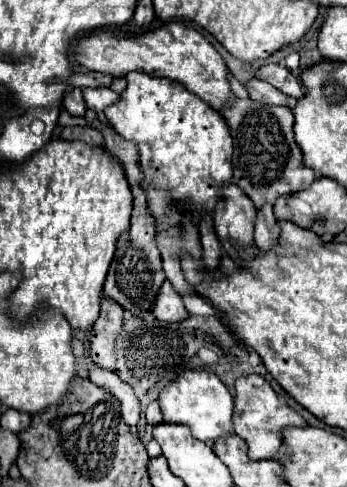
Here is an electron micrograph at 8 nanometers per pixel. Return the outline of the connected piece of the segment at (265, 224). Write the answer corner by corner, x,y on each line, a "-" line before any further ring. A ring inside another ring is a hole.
265,204
255,218
255,244
261,252
269,252
273,248
273,244
277,242
281,228
273,216
273,208
269,204

